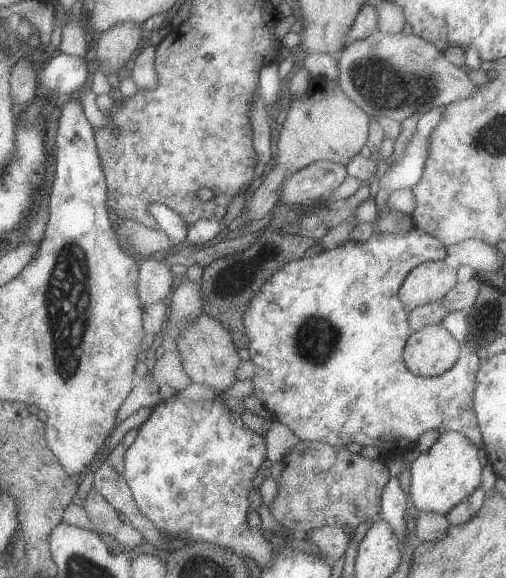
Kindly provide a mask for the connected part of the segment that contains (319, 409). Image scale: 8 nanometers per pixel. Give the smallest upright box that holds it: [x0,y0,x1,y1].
[242,228,485,459]

